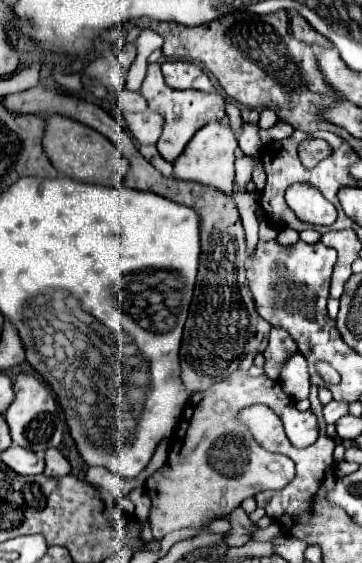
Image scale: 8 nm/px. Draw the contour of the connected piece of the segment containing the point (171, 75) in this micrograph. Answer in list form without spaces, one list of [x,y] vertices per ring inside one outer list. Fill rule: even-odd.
[[[164,62],[162,72],[164,72],[164,80],[170,88],[176,88],[176,90],[196,88],[196,90],[204,90],[204,92],[214,90],[206,72],[192,62]]]

